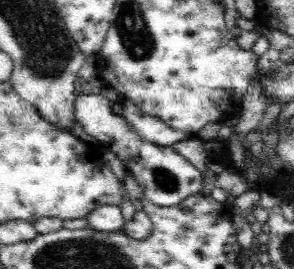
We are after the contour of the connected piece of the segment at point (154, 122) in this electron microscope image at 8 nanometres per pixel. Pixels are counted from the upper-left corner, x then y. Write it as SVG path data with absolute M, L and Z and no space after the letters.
M131 102L125 104L125 110L122 114L132 125L132 128L144 139L153 144L163 146L173 146L190 138L190 135L171 129L163 120L150 115L145 115L139 111L139 108Z

